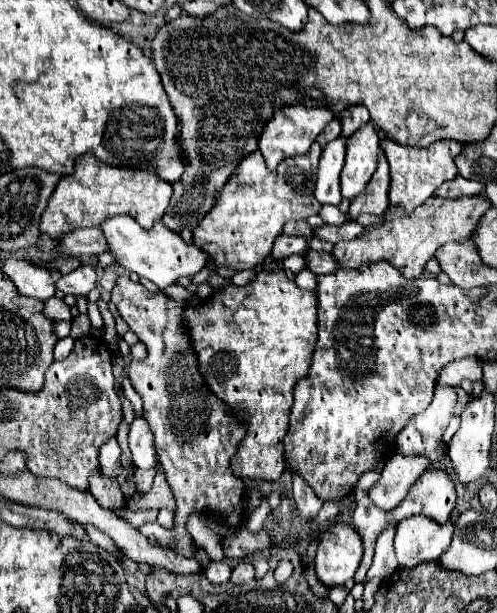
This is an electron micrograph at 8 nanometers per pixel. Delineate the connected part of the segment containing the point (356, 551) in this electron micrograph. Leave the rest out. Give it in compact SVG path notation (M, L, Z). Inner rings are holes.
M346 522L330 526L318 544L316 574L318 580L328 586L344 586L356 572L362 560L362 538Z

